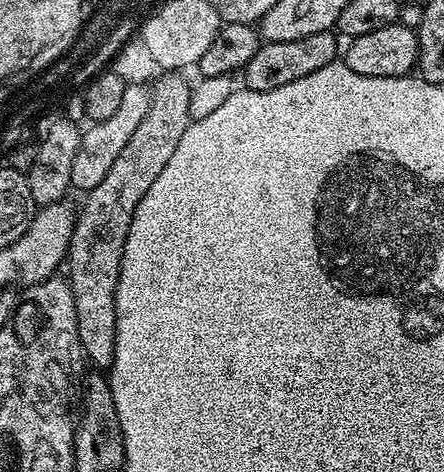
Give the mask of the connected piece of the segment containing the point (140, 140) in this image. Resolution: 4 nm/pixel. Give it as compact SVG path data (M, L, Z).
M164 73L159 76L151 84L150 90L152 100L150 101L150 110L146 113L146 117L142 121L142 125L138 125L138 129L134 129L134 133L130 136L130 141L126 141L122 153L118 153L118 158L114 160L114 165L110 165L110 169L106 172L106 177L102 177L101 183L94 189L90 189L84 196L84 212L81 210L76 216L76 224L72 230L70 237L70 245L66 256L66 272L67 278L72 284L72 292L74 293L74 309L78 317L78 337L80 343L84 347L84 354L87 362L96 369L111 368L114 361L114 337L116 336L116 290L118 289L118 277L122 269L122 253L126 249L126 237L130 233L130 221L134 221L134 209L138 209L138 201L142 201L142 197L146 197L146 192L150 189L150 185L154 185L154 181L158 181L158 173L162 173L162 169L166 169L166 161L170 161L170 157L174 157L174 149L178 149L178 141L182 141L182 133L186 133L188 124L193 122L190 115L190 97L192 87L190 83L183 79L180 73Z

